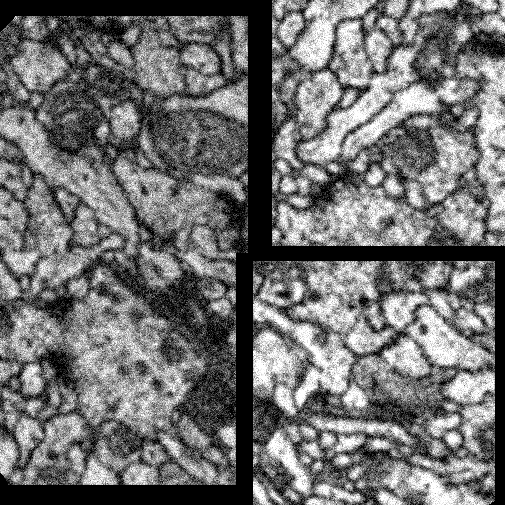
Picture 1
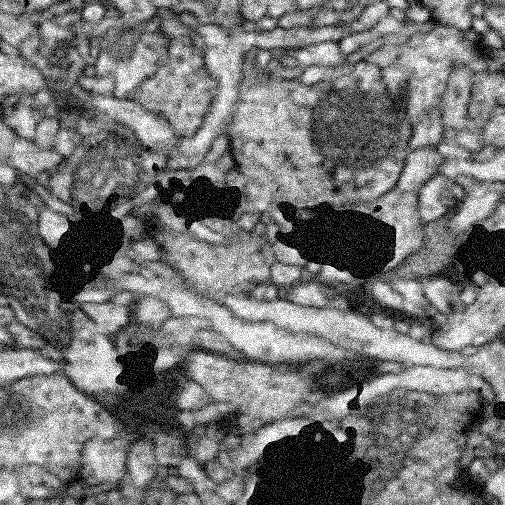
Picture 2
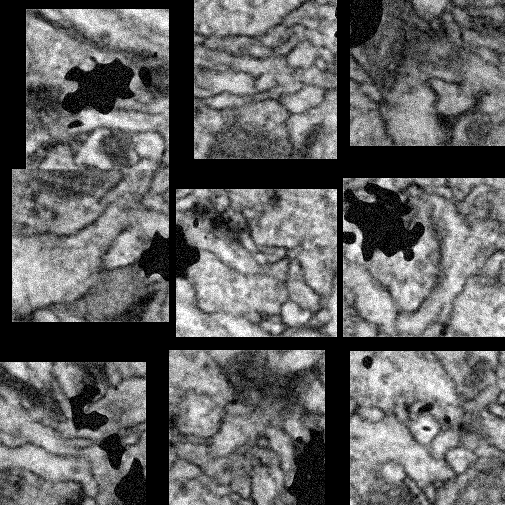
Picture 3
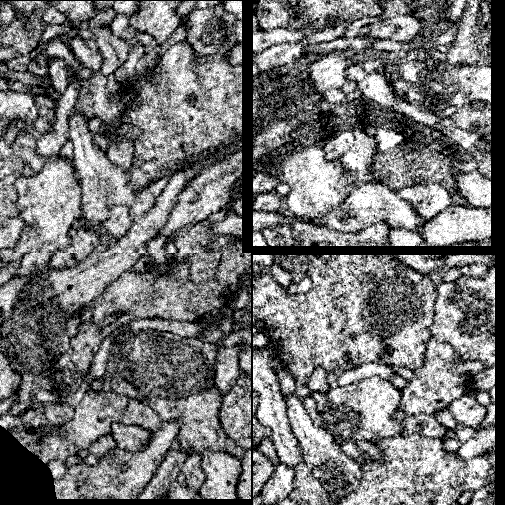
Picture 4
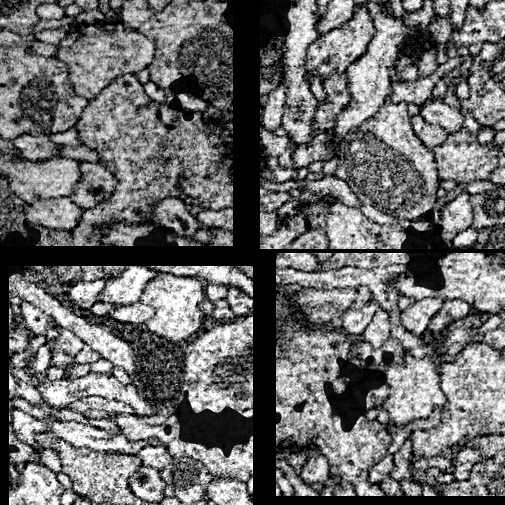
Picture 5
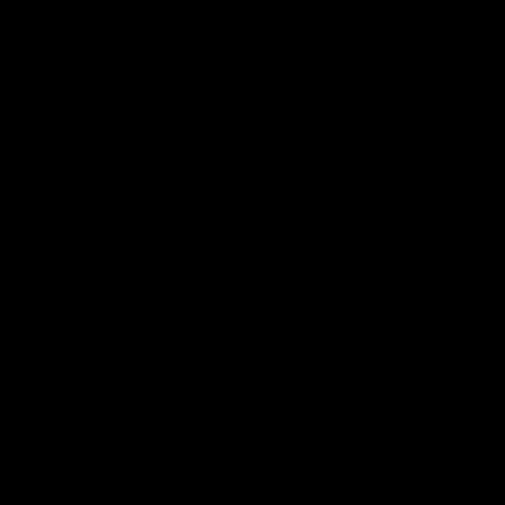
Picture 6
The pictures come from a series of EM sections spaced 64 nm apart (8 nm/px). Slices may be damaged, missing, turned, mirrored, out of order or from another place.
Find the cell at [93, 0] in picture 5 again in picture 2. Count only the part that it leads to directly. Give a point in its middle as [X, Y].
[371, 16]

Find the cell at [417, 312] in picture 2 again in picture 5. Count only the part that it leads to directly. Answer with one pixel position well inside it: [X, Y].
[128, 289]

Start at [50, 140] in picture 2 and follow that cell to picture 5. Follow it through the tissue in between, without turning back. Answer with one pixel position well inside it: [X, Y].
[449, 119]

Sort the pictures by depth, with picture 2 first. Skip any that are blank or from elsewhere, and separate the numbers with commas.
2, 3, 4, 1, 5

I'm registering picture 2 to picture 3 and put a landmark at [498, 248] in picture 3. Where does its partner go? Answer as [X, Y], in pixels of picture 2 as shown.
[261, 47]

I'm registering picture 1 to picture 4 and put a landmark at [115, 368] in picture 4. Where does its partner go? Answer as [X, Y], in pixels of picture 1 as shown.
[157, 118]

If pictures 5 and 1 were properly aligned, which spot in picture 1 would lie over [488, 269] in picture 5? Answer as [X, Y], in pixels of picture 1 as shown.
[71, 146]

